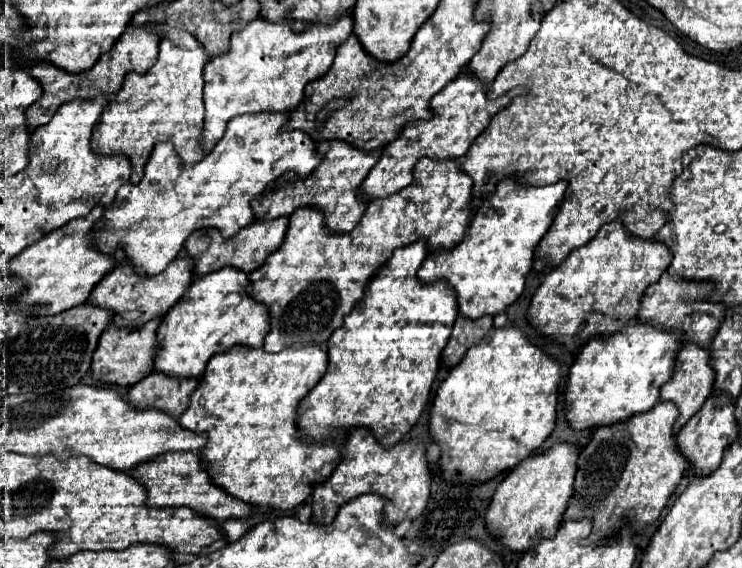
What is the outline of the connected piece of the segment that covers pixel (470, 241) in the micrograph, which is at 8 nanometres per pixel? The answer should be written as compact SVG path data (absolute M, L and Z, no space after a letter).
M514 178L498 182L494 194L490 194L474 214L464 240L452 250L438 250L428 254L422 262L418 276L420 282L446 280L456 292L458 312L464 318L496 316L504 312L524 290L526 274L534 262L534 248L548 232L562 200L568 182L550 186L526 186Z

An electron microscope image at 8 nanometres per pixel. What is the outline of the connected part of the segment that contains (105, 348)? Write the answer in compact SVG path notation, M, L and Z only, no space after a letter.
M156 318L128 334L126 328L110 324L100 336L96 354L92 356L92 378L98 382L118 384L118 386L132 386L140 382L140 378L146 378L152 372L152 358L156 352L156 328L160 326L160 320L162 318Z

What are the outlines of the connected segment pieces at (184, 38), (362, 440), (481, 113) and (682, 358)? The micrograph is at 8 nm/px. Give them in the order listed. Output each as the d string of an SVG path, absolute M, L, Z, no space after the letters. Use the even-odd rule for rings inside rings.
M180 28L168 30L162 36L158 48L158 60L146 74L126 76L120 92L108 102L92 134L92 150L96 150L96 154L128 156L132 164L132 184L140 182L152 148L158 142L172 142L176 154L186 166L192 166L204 158L200 146L200 134L204 126L202 68L208 62L208 54L194 36Z
M354 428L342 450L342 460L324 484L312 488L312 520L330 524L340 506L362 494L378 494L388 502L384 506L384 524L398 526L402 520L418 518L430 496L430 468L424 454L424 444L398 442L394 448L382 448L368 428Z
M462 72L458 78L454 78L444 90L440 90L430 100L432 118L406 122L402 126L398 138L384 148L384 154L380 154L380 162L376 162L376 166L372 168L372 174L368 174L368 178L364 180L364 186L360 186L360 196L364 196L366 202L370 202L376 198L386 198L386 196L402 190L404 186L410 186L412 184L412 168L424 156L436 158L436 160L462 158L468 152L470 144L488 128L490 118L498 110L510 106L510 102L516 96L524 96L528 90L526 86L516 86L508 94L504 94L496 100L490 100L490 98L486 98L486 88L488 86L470 72Z
M684 344L676 356L676 368L674 368L672 378L660 390L660 400L674 402L680 412L676 426L674 426L674 434L680 432L680 428L702 408L702 404L712 392L712 384L714 384L714 370L710 368L710 350L704 350L692 344Z

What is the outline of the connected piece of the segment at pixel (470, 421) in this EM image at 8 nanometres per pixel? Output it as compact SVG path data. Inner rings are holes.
M514 326L494 328L484 342L472 346L464 360L454 366L448 378L440 384L428 420L430 438L440 446L438 468L442 478L446 482L482 484L502 472L510 472L522 460L532 456L554 430L558 382L558 364L540 348L530 344L528 338Z

